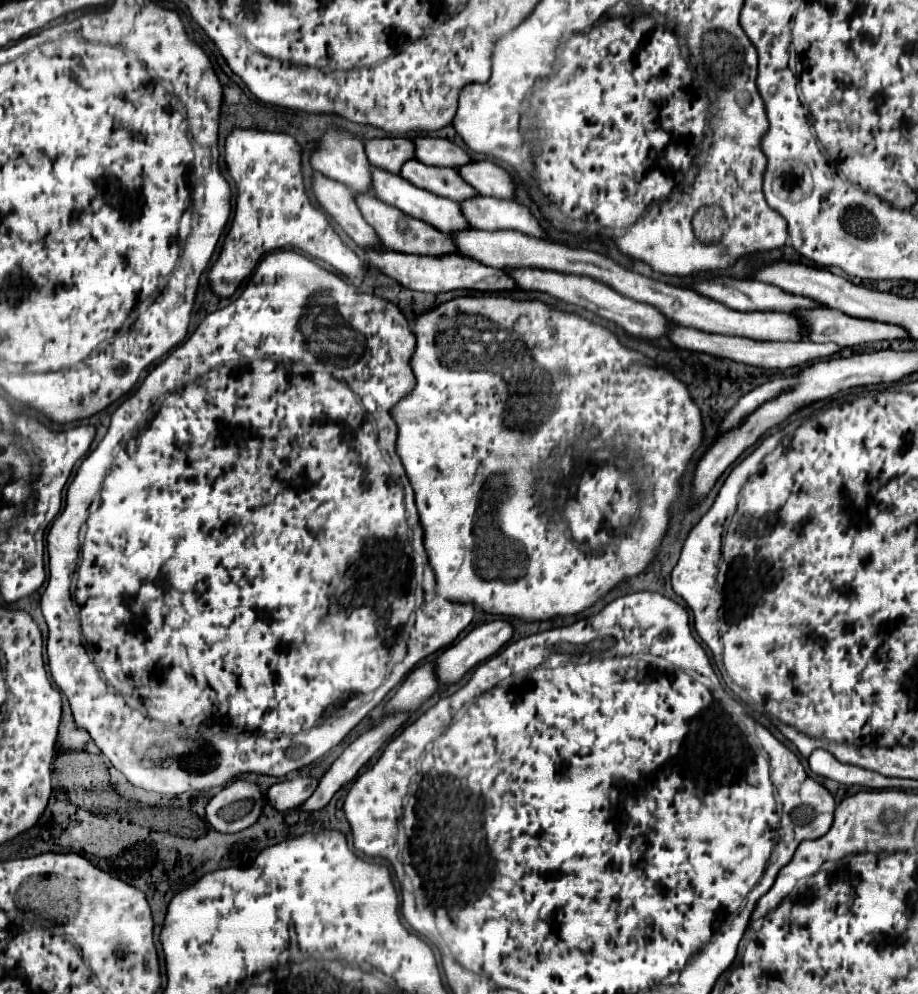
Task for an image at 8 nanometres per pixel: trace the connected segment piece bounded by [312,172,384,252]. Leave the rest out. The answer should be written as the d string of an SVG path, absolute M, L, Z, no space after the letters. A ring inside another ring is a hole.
M314 172L314 194L322 208L342 226L342 230L364 250L382 252L384 244L378 240L374 228L362 218L360 208L356 206L356 196L350 188L340 182L328 180L320 172Z

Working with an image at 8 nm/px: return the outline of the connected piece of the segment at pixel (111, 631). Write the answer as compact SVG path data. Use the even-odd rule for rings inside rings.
M278 250L278 252L270 252L270 254L266 254L266 256L262 258L262 262L258 264L256 274L252 274L252 278L250 278L248 284L244 286L242 296L240 296L238 300L234 300L230 306L226 306L226 308L222 308L222 310L218 310L218 312L212 312L208 318L204 318L202 324L194 330L194 334L192 334L182 346L178 346L172 354L168 354L168 356L164 358L164 362L160 362L160 364L144 378L144 382L138 386L138 390L132 392L132 394L116 408L116 412L112 414L112 422L110 422L108 434L106 434L104 440L96 446L96 450L90 452L90 454L84 458L84 462L80 464L80 468L78 468L78 472L76 472L76 478L72 480L67 488L66 506L64 506L62 514L54 520L54 524L52 524L52 528L50 528L50 532L48 532L48 556L50 556L50 564L52 564L52 570L50 570L52 574L50 574L50 578L48 578L48 588L44 590L42 602L40 602L40 604L42 604L44 620L46 620L46 624L48 624L46 652L48 664L50 664L50 674L52 674L52 678L54 678L56 686L66 694L76 724L78 724L80 728L84 728L84 730L90 734L90 738L94 740L94 744L96 744L96 746L102 750L102 754L110 760L110 764L112 764L116 770L120 770L120 772L128 778L130 784L134 784L134 786L138 786L138 788L144 788L144 790L160 792L160 794L182 794L182 792L188 792L188 790L210 790L210 788L214 788L214 786L226 786L226 784L230 784L236 776L246 774L246 772L270 774L270 776L288 776L292 770L300 770L300 768L312 764L316 758L324 756L330 748L334 748L334 746L336 746L336 744L338 744L338 742L340 742L340 740L342 740L342 738L344 738L344 736L346 736L346 734L348 734L348 732L350 732L350 730L352 730L372 708L374 708L374 706L378 706L378 704L384 700L384 696L386 696L392 688L396 688L396 686L402 684L402 680L408 676L408 672L410 672L420 660L424 660L426 656L430 656L430 654L434 654L434 652L438 652L438 650L450 646L450 644L458 638L458 634L472 622L472 618L474 618L474 604L452 602L452 600L446 600L446 598L438 596L438 594L436 594L436 580L434 580L432 568L428 562L426 562L426 566L424 566L422 554L418 554L418 552L412 548L412 544L410 544L409 540L402 541L402 539L400 539L400 542L404 547L405 542L408 543L408 546L411 546L410 557L414 567L412 583L413 589L415 589L415 595L417 596L419 593L420 595L423 594L423 600L421 600L421 603L415 611L414 598L392 598L392 606L386 602L394 588L388 588L388 590L386 590L388 594L354 594L354 600L358 600L358 604L364 604L364 608L362 608L362 610L356 610L356 608L348 610L348 618L344 618L342 606L336 606L336 610L330 610L330 596L336 598L338 592L340 592L340 594L344 592L344 590L340 588L342 582L344 582L344 586L346 586L346 582L350 582L350 580L354 580L354 584L360 582L360 580L368 580L368 582L376 582L376 584L378 584L378 580L382 580L382 582L386 580L386 578L384 578L386 574L390 574L390 578L392 578L392 574L394 574L394 570L396 570L396 564L398 564L396 552L400 552L400 550L396 550L396 546L390 546L390 544L384 542L384 540L386 540L386 528L392 528L394 524L402 522L398 520L398 514L403 514L408 524L408 512L406 512L406 502L404 502L404 480L398 480L398 476L392 472L392 464L400 464L400 458L398 454L396 454L396 434L398 434L398 430L396 430L396 422L394 422L392 416L390 416L390 410L392 410L392 406L394 406L396 402L400 402L404 396L408 396L408 394L412 392L414 384L416 384L414 374L412 374L412 368L410 368L410 356L414 354L414 348L416 348L416 336L414 336L414 332L412 332L412 328L410 328L410 322L404 318L404 314L398 310L396 304L392 304L392 302L388 302L388 300L384 300L384 298L378 298L378 296L374 296L374 294L364 294L364 292L356 290L352 284L344 282L340 276L336 276L336 274L332 274L332 272L320 268L316 262L312 262L310 258L306 258L306 256L298 254L298 252L282 252L282 250ZM93 501L94 505L98 504L98 510L91 512L90 505L92 505ZM84 522L86 522L86 534L84 534L82 554L80 554L78 532L80 532L80 528L82 528ZM360 554L362 554L362 566L358 568L358 560L354 560L354 558L358 558ZM76 568L78 568L78 574L80 574L80 584L78 584L78 580L76 580L74 596L76 596L76 604L78 604L78 598L80 598L80 604L78 604L78 606L80 606L80 628L82 628L82 632L80 632L80 628L78 628L78 612L72 608L72 592L70 592L70 586L72 586L72 578L74 578ZM364 596L376 596L376 604L372 604L372 606L368 604L368 606L366 606L366 602L364 602L366 598L364 598ZM410 612L413 612L412 622L406 630L400 630L402 626L408 622ZM82 640L86 640L86 648L90 648L92 658L88 656L88 652L86 652ZM266 736L282 736L282 740L254 740L254 738L266 738ZM222 738L228 740L228 748L218 750L218 748L220 748L218 742L220 742ZM176 740L190 740L190 746L192 746L192 744L202 744L202 746L206 744L206 746L210 746L212 750L216 750L216 756L212 756L212 760L210 760L210 770L204 772L204 774L190 774L190 772L182 770L182 764L180 764L180 754L182 754L182 752L176 752L176 746L174 746Z

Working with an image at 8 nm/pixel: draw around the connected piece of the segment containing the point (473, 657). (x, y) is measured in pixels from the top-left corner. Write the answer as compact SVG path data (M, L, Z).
M492 620L476 626L462 640L438 654L436 674L440 684L458 682L468 670L494 656L512 636L514 626L508 620Z

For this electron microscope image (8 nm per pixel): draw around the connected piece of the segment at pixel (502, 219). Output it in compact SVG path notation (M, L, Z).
M476 196L474 200L462 202L462 212L470 226L478 230L516 230L532 238L548 240L548 234L532 216L530 208L512 200Z

